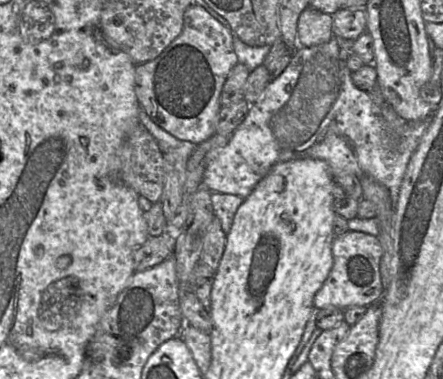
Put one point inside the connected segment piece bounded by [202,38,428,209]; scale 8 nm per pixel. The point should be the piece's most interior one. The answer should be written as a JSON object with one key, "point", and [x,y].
{"point":[313,109]}

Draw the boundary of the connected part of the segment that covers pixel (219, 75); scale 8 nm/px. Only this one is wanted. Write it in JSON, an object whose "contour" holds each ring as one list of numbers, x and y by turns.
{"contour":[[192,3,184,12,181,34,158,57,136,65,134,87,137,100,163,130,178,140,198,145,216,132,221,92,237,64,233,32,205,8]]}

